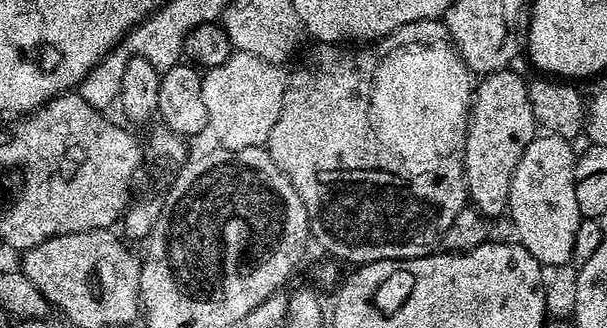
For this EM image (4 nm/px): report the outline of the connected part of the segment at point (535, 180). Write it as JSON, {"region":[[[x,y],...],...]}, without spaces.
{"region":[[[548,133],[538,134],[527,145],[523,157],[519,157],[519,165],[515,165],[515,177],[511,177],[511,193],[509,194],[508,218],[513,218],[513,227],[517,230],[516,242],[539,261],[542,268],[561,267],[568,259],[572,260],[576,249],[576,230],[583,218],[579,209],[579,201],[575,201],[575,165],[577,155],[573,151],[574,144],[570,140]]]}

